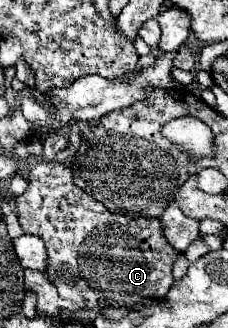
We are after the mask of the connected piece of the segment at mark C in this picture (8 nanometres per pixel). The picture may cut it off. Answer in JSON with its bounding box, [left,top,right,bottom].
[16,161,180,309]

